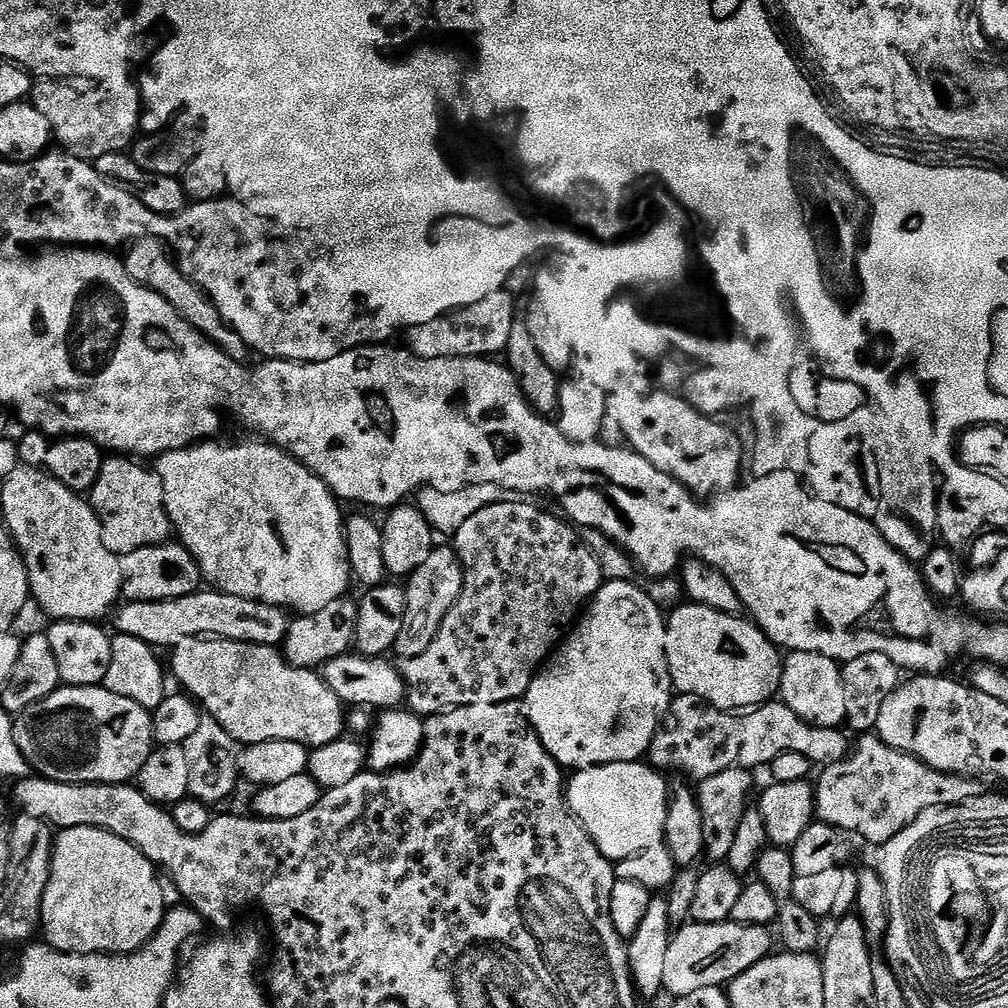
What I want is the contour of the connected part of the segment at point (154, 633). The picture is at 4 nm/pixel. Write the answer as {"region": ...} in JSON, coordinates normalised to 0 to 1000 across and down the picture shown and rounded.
{"region":[[[199,585],[172,595],[132,595],[120,598],[114,604],[114,615],[114,626],[118,630],[132,631],[156,645],[167,645],[183,635],[195,633],[278,641],[286,628],[288,611],[283,604],[271,599],[226,591],[223,587],[213,585]]]}

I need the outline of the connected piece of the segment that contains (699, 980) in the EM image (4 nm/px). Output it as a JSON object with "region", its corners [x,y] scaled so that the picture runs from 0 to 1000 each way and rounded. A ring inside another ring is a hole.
{"region":[[[684,915],[670,922],[665,942],[661,942],[659,984],[674,990],[688,982],[721,978],[761,948],[767,947],[768,929],[759,919],[747,917],[692,917]]]}

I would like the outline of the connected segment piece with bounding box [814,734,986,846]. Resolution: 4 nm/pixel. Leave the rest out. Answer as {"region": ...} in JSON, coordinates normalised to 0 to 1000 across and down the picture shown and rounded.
{"region":[[[857,728],[852,731],[853,739],[848,739],[847,745],[842,749],[840,754],[833,754],[830,758],[820,759],[816,763],[817,766],[813,770],[813,775],[809,775],[808,781],[810,784],[810,808],[809,813],[815,817],[822,817],[827,822],[832,823],[834,826],[840,827],[840,825],[846,825],[849,829],[854,829],[857,833],[862,833],[865,836],[865,839],[871,839],[878,832],[881,832],[881,829],[884,829],[885,826],[889,825],[890,821],[896,820],[896,817],[900,817],[901,813],[905,813],[905,810],[909,806],[913,805],[913,801],[921,802],[922,798],[933,798],[933,797],[943,797],[945,795],[957,794],[958,792],[967,793],[968,791],[974,791],[977,789],[978,783],[976,783],[977,775],[975,773],[966,771],[966,770],[952,770],[949,766],[936,766],[930,762],[923,761],[922,758],[918,758],[912,750],[904,750],[898,746],[892,746],[887,744],[882,738],[877,738],[872,730],[868,728]]]}

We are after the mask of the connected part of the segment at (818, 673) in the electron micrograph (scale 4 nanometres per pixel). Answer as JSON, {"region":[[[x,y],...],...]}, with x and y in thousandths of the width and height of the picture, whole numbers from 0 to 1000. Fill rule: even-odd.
{"region":[[[783,646],[777,652],[773,693],[809,722],[833,722],[839,715],[839,685],[834,660],[814,647]]]}

